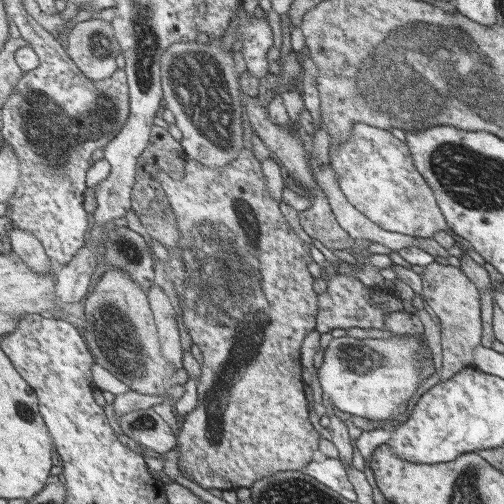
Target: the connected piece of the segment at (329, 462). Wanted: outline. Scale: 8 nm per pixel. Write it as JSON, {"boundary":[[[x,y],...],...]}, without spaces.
{"boundary":[[[317,457],[303,470],[351,501],[357,500],[357,492],[349,482],[344,464],[337,458]]]}

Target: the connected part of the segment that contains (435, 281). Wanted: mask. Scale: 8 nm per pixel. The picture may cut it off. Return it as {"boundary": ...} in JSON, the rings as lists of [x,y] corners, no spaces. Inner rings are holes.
{"boundary":[[[431,262],[423,267],[420,296],[439,320],[441,345],[441,369],[439,380],[444,381],[473,362],[472,349],[481,343],[481,310],[475,285],[459,268]]]}

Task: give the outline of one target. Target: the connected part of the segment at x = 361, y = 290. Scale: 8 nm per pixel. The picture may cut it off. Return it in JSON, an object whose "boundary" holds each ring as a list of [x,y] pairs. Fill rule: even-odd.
{"boundary":[[[337,272],[327,283],[325,293],[319,294],[319,313],[317,313],[317,329],[321,332],[331,332],[333,328],[375,328],[385,329],[383,318],[387,310],[371,304],[371,290],[357,280],[355,275]]]}

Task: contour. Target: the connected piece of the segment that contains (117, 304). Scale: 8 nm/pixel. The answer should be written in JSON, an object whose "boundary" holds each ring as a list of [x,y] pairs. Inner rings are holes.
{"boundary":[[[116,267],[107,269],[96,284],[96,288],[88,296],[84,312],[86,328],[83,330],[83,336],[89,341],[89,348],[92,348],[93,357],[98,365],[108,370],[134,391],[149,395],[159,395],[160,392],[165,392],[165,395],[169,395],[170,391],[167,391],[167,388],[173,388],[176,385],[171,384],[169,380],[178,368],[169,364],[162,356],[159,328],[155,322],[150,298],[148,293],[141,288],[141,284],[137,284],[131,278],[129,272]],[[159,378],[164,378],[161,384],[158,382]]]}

